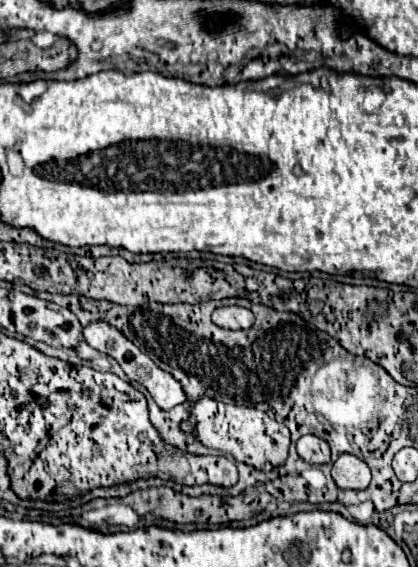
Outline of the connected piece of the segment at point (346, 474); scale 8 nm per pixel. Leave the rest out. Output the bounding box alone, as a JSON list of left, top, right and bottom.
[332,453,370,489]

